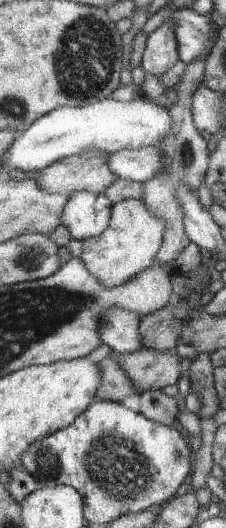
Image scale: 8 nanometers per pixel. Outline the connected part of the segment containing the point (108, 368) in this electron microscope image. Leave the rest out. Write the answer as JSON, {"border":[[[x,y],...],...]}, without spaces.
{"border":[[[112,358],[102,359],[97,364],[102,369],[102,383],[96,391],[97,400],[120,402],[136,393],[130,377],[122,371],[122,367],[116,361],[112,361]]]}

